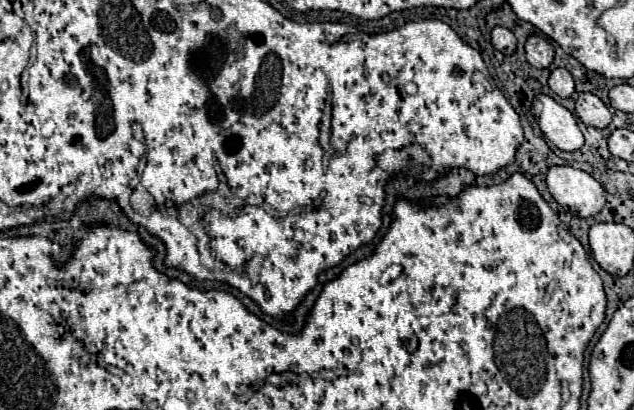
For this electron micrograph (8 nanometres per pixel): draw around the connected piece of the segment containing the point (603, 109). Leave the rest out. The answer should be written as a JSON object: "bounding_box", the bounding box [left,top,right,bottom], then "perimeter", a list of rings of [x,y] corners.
{"bounding_box":[575,92,611,128],"perimeter":[[[581,92],[577,96],[575,112],[577,112],[579,120],[585,126],[607,128],[611,124],[611,112],[609,112],[609,108],[597,96],[593,96],[591,92]]]}

